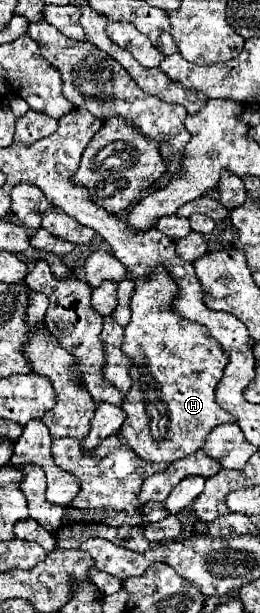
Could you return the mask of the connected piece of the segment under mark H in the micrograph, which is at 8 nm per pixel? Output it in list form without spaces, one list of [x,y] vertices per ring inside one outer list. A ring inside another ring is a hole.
[[[157,266],[149,278],[135,278],[135,290],[131,296],[131,322],[125,326],[123,332],[125,340],[121,344],[121,350],[131,360],[129,370],[133,386],[121,404],[127,418],[119,432],[119,438],[127,442],[137,452],[137,456],[147,462],[171,464],[175,460],[191,456],[203,448],[205,438],[213,428],[227,422],[235,422],[235,418],[223,408],[219,408],[219,404],[215,402],[215,386],[223,378],[223,370],[229,358],[219,348],[219,344],[207,334],[207,328],[183,320],[171,310],[171,304],[177,294],[179,288],[175,280],[167,274],[165,266]]]

